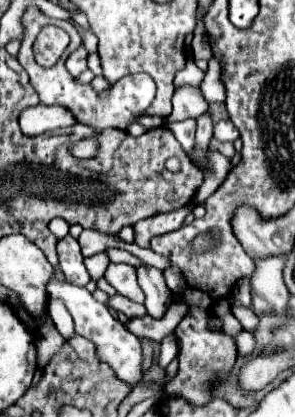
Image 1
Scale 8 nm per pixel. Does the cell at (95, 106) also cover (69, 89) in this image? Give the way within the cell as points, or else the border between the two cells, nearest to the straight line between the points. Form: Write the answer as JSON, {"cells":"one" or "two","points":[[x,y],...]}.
{"cells":"one","points":[[90,102]]}

